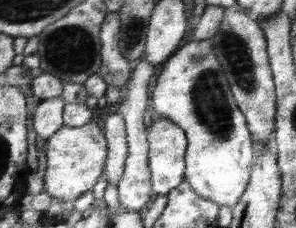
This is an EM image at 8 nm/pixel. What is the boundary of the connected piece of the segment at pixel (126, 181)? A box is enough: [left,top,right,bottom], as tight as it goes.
[117,56,154,211]

